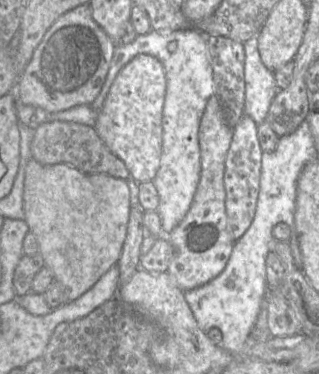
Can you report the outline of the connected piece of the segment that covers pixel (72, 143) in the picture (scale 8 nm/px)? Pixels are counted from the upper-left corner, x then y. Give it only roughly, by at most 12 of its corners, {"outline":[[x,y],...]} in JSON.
{"outline":[[65,121],[34,130],[42,165],[65,163],[124,180],[124,162],[95,128]]}

